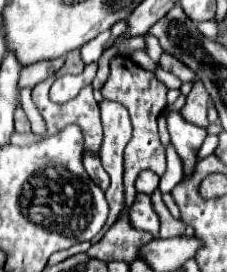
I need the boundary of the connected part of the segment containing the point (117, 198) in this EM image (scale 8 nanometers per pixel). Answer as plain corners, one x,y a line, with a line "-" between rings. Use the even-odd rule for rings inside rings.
101,101
99,105
103,121
101,161
111,177
111,185
105,191
109,201
109,219
97,239
105,235
105,231
119,219
119,213
123,211
123,149
127,145
127,139
131,137
131,121
127,109
121,103
111,101

